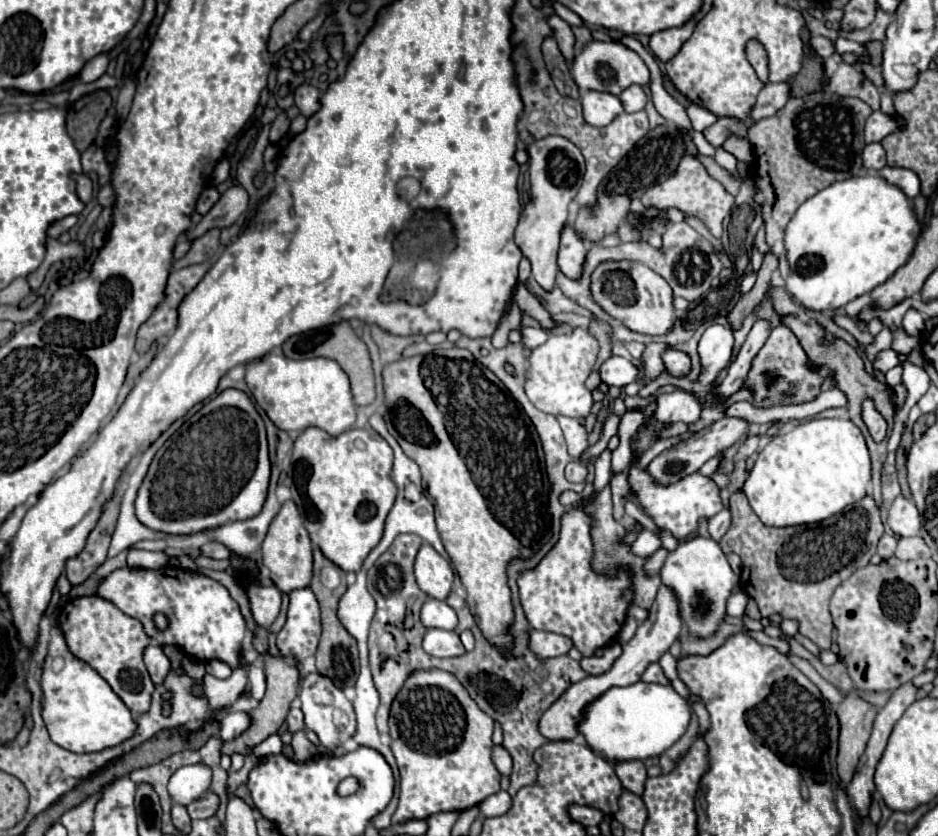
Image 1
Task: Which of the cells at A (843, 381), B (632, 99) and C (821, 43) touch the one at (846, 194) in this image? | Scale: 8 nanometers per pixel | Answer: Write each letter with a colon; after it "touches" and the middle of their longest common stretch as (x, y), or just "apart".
A: touches (799, 303)
B: apart
C: apart

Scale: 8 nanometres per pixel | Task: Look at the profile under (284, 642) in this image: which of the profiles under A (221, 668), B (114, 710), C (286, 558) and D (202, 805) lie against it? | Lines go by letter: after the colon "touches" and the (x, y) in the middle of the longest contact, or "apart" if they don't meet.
A: apart
B: apart
C: touches (298, 588)
D: apart

